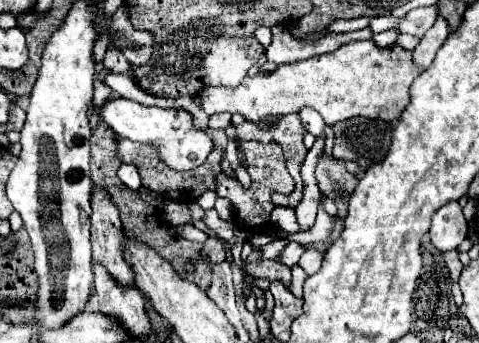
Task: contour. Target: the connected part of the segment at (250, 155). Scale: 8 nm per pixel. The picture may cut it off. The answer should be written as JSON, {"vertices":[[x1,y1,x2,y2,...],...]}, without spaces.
{"vertices":[[238,142,238,150,244,154,244,166,250,174,250,188,244,188,240,184,240,180,226,176,224,172,218,174,218,182,216,182,216,194,230,200,232,208,234,208,234,220,238,224,242,224,244,228,252,228,258,232,268,232,272,230,272,222,270,222,270,214,274,210,272,204,272,195,275,193,282,193,290,195,295,186,293,178,287,171,286,158,282,154,282,148,272,142,272,144,262,144,262,142]]}

